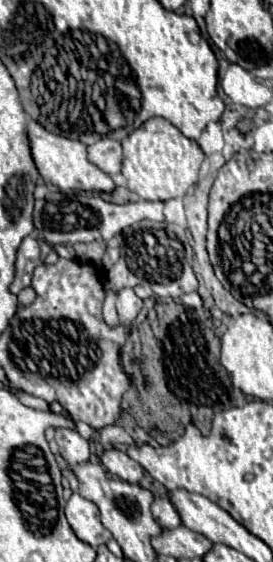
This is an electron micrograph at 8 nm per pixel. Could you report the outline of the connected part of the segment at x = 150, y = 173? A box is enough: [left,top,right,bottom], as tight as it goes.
[123,117,205,201]

